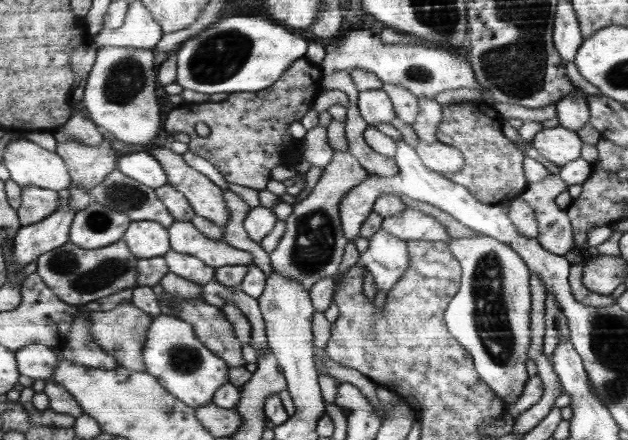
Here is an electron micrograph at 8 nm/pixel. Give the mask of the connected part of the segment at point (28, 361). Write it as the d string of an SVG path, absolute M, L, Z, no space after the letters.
M38 343L17 350L17 359L24 375L45 382L49 382L62 361L61 355L56 354L53 347Z

